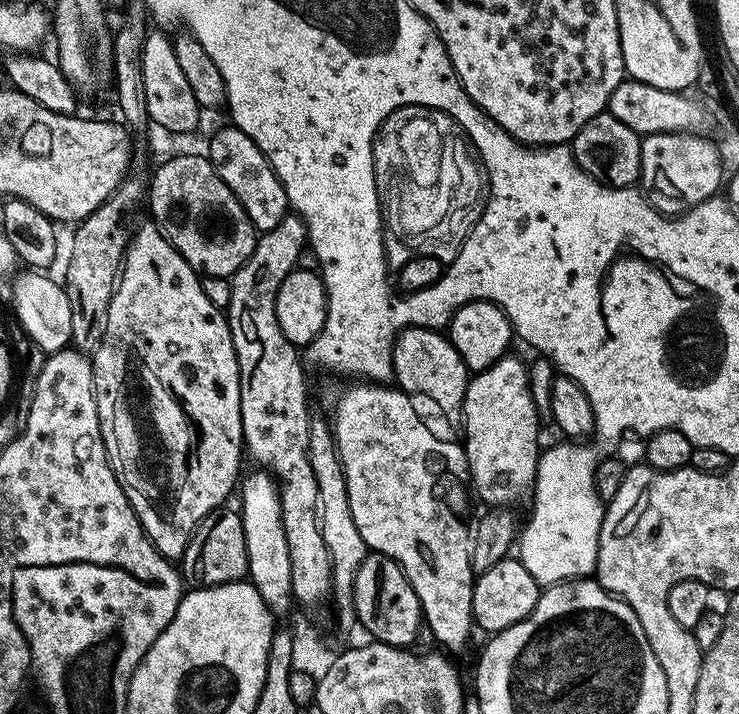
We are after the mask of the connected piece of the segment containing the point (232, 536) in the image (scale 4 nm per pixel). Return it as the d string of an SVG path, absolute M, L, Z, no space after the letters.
M221 506L206 514L197 526L184 551L182 576L189 580L192 588L212 588L215 584L233 584L235 580L245 579L248 575L246 558L246 534L242 518L235 507Z

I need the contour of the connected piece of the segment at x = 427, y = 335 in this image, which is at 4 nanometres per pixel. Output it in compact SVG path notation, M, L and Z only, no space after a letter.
M404 328L392 341L392 374L401 392L410 398L414 410L426 422L430 434L443 440L456 440L462 428L464 395L468 389L470 370L462 362L458 350L443 331L434 328Z

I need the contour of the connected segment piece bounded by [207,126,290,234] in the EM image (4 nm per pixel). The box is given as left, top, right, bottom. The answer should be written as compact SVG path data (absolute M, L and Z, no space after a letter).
M227 127L220 128L216 133L207 137L208 161L214 166L218 178L222 178L222 182L226 182L226 186L230 186L234 198L238 198L238 202L242 202L242 210L246 210L257 233L263 234L274 230L274 226L278 226L278 222L282 222L282 218L289 215L290 212L286 190L282 186L278 174L274 174L264 152L258 150L254 138L246 135L241 128Z

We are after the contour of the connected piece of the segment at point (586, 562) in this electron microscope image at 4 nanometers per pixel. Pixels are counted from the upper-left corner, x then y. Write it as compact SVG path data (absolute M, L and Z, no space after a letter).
M563 442L564 444L556 444L553 448L545 447L540 453L540 461L536 464L536 483L530 492L530 500L532 496L532 517L528 521L523 521L522 531L518 536L518 559L522 562L522 566L526 566L526 570L530 570L532 577L537 580L541 586L551 586L554 584L563 584L569 580L578 580L588 578L595 573L596 559L598 558L598 538L602 530L602 518L604 517L605 505L600 499L600 495L596 492L596 467L600 464L602 453L595 448L594 445L588 444L592 442Z

